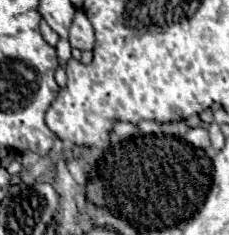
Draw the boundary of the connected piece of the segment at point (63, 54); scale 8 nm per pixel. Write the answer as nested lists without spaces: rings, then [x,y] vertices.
[[[60,38],[55,46],[59,65],[65,69],[68,60],[71,58],[72,47],[67,39]]]

